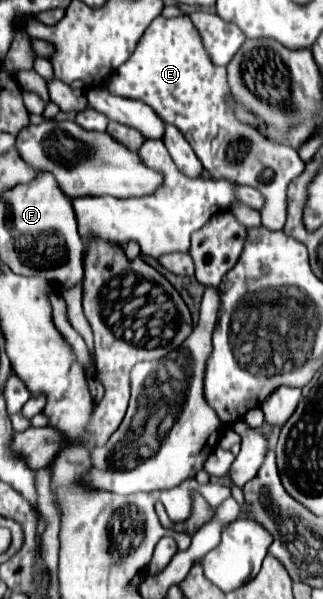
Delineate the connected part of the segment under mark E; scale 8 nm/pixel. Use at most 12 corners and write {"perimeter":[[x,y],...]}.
{"perimeter":[[188,16],[154,18],[108,90],[176,126],[284,228],[304,162],[230,106]]}

